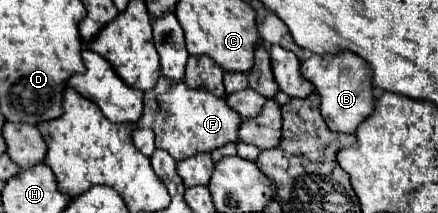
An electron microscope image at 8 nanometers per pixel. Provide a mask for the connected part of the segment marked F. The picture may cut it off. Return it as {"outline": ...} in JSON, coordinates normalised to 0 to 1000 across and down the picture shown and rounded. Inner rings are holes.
{"outline":[[[377,357],[363,366],[358,404],[331,432],[331,516],[317,601],[345,601],[354,620],[354,685],[381,704],[400,751],[436,742],[454,714],[486,714],[523,667],[546,667],[541,620],[555,554],[523,507],[514,460],[495,460],[468,423],[436,423],[422,385],[390,394]]]}

